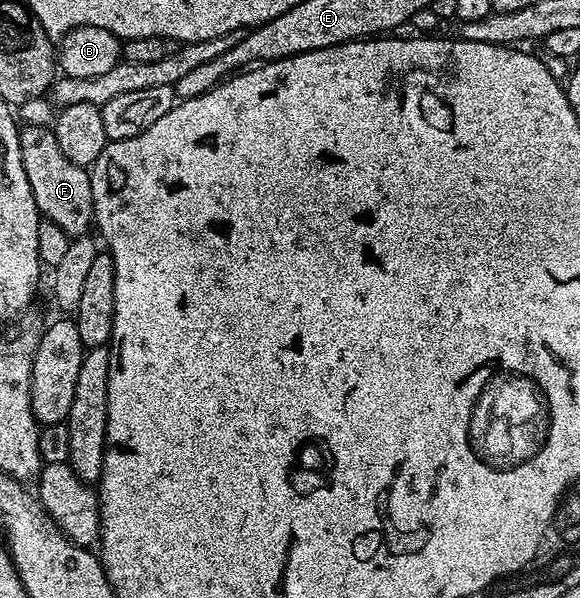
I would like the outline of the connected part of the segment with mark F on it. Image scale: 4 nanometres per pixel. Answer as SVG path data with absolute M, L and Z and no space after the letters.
M23 124L18 131L18 138L20 139L20 155L24 159L24 171L28 173L28 187L32 187L32 199L36 199L36 207L38 208L39 214L43 218L46 217L59 229L62 233L67 233L67 238L73 239L75 237L81 237L87 232L86 228L91 228L94 220L94 200L92 199L92 183L90 182L90 174L87 166L77 165L72 163L72 159L68 159L68 155L64 155L64 151L60 151L60 143L56 143L56 135L54 134L53 128L44 125L30 125Z

